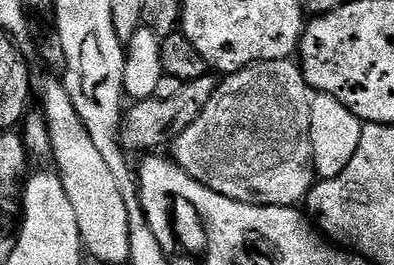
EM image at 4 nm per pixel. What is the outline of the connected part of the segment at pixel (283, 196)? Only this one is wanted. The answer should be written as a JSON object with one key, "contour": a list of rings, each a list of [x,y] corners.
{"contour":[[[293,59],[261,60],[219,79],[208,106],[200,110],[200,118],[174,139],[172,159],[196,182],[216,194],[224,194],[224,198],[256,206],[293,208],[305,201],[316,183],[311,130],[312,89],[301,67]]]}

